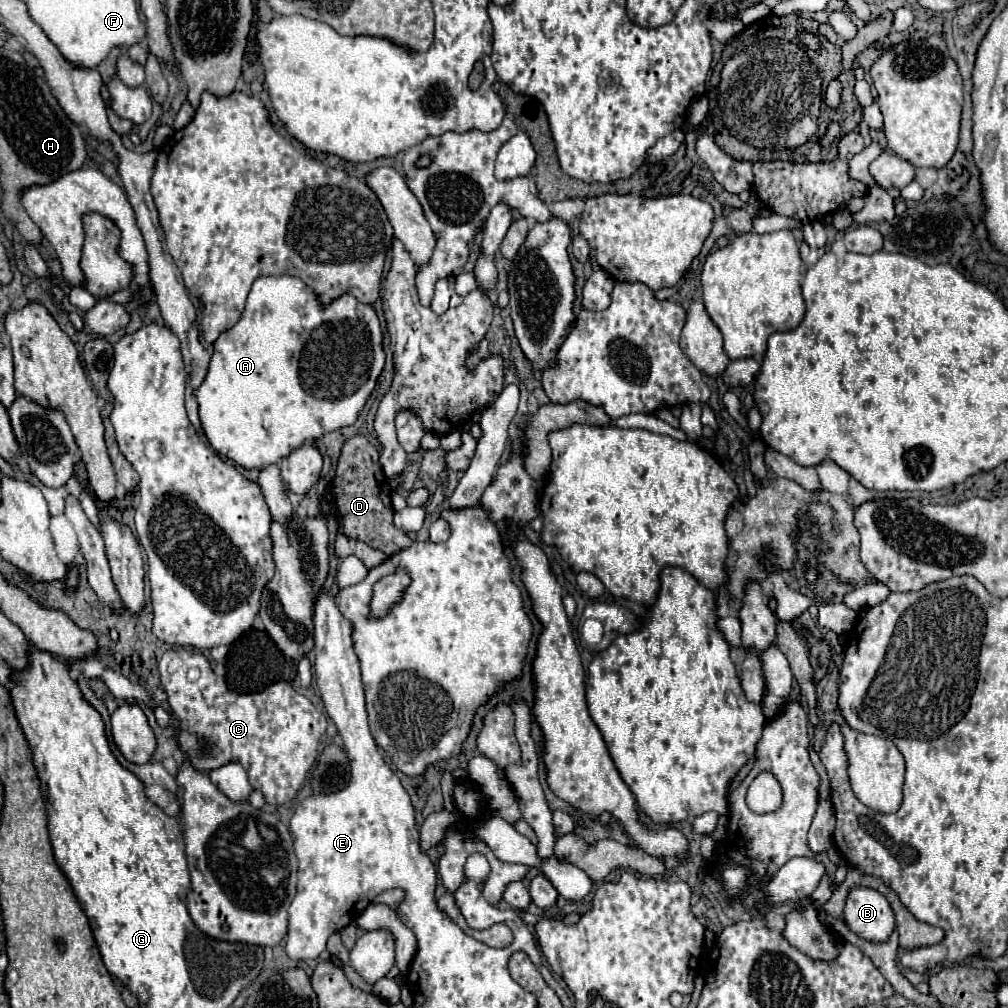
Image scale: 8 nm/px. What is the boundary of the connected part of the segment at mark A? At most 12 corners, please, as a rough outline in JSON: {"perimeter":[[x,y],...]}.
{"perimeter":[[257,278],[195,392],[217,456],[271,466],[355,424],[375,310]]}

